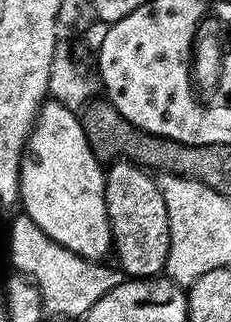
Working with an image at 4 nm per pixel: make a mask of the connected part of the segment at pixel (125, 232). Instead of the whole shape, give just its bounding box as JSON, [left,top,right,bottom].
[105,160,170,280]

